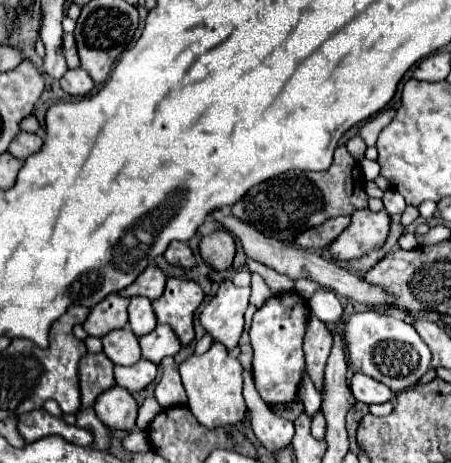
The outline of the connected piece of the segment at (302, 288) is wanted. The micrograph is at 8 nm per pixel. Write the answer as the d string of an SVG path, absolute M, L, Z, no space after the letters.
M301 278L295 282L295 289L299 295L301 295L305 300L309 300L313 294L320 290L324 289L327 291L333 291L329 287L324 287L318 283L311 281L310 279Z

